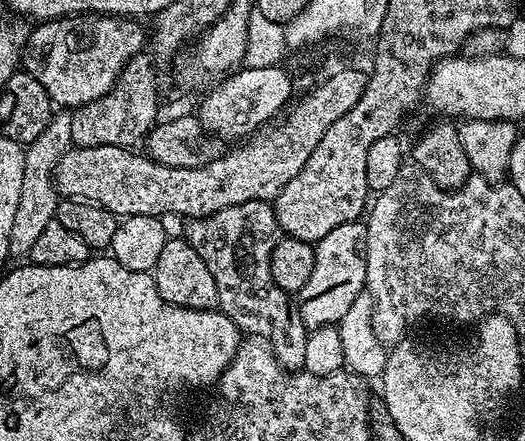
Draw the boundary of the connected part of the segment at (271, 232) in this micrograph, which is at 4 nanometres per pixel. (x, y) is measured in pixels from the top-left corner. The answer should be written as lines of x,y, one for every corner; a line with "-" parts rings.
264,199
243,201
243,205
231,205
227,209
219,209
219,213
204,215
201,219
189,219
186,222
183,238
185,242
203,257
203,265
211,269
211,277
215,277
217,301
220,310
236,325
238,332
246,336
261,335
273,344
275,357
285,366
286,371
302,370
304,365
304,342
300,335
288,335
285,330
295,323
295,315
289,312
290,296
279,285
273,283
271,275
271,255
279,240
277,214
273,211
273,203

